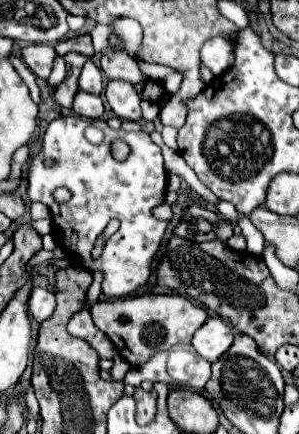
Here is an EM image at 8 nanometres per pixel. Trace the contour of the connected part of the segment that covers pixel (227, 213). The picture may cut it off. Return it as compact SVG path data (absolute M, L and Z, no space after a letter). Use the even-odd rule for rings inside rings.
M220 199L220 203L216 206L221 216L225 219L231 221L233 231L235 235L241 234L241 229L238 226L239 213L237 212L235 206L225 200Z

